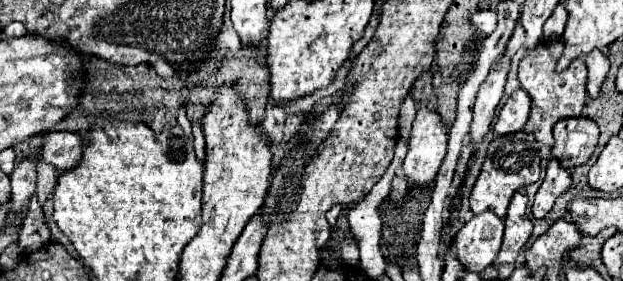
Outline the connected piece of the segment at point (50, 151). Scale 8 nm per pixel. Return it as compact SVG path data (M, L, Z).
M71 131L49 133L43 139L43 161L59 171L71 171L83 155L83 139Z

